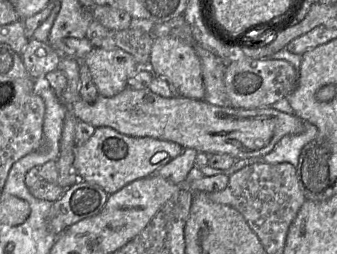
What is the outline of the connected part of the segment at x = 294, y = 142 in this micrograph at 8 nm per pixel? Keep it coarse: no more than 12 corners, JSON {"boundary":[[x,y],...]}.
{"boundary":[[306,123],[302,133],[286,135],[263,157],[267,164],[297,167],[303,147],[317,128]]}

